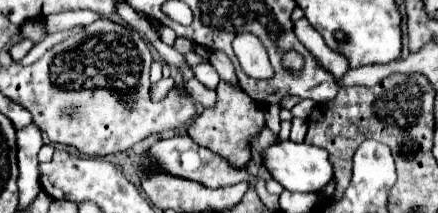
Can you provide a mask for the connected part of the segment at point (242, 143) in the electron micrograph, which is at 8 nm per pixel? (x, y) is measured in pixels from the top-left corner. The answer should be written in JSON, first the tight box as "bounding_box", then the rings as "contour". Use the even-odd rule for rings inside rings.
{"bounding_box":[186,80,266,170],"contour":[[[220,80],[218,84],[218,98],[216,104],[212,108],[204,108],[188,126],[186,134],[198,144],[204,146],[208,150],[212,150],[214,154],[222,156],[224,160],[230,162],[230,166],[234,166],[236,170],[244,170],[246,164],[252,160],[252,152],[250,152],[250,140],[262,132],[262,128],[266,126],[264,120],[264,112],[258,108],[258,104],[246,96],[240,88]]]}

